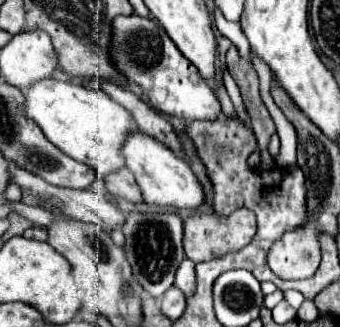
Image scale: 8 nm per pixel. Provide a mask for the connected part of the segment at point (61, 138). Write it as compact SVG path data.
M45 78L45 80L37 80L35 84L31 84L29 88L21 88L23 98L25 98L25 116L29 120L33 120L45 134L45 138L55 144L59 150L63 150L67 156L71 156L77 162L89 164L98 178L105 180L107 188L107 178L111 180L111 176L115 176L117 186L123 182L123 168L129 172L125 166L125 158L121 158L119 148L121 142L125 140L125 134L129 134L129 130L135 126L133 118L129 112L123 110L123 106L119 106L117 102L109 100L107 94L103 90L91 90L79 84L71 84L71 82L61 82L55 78Z

